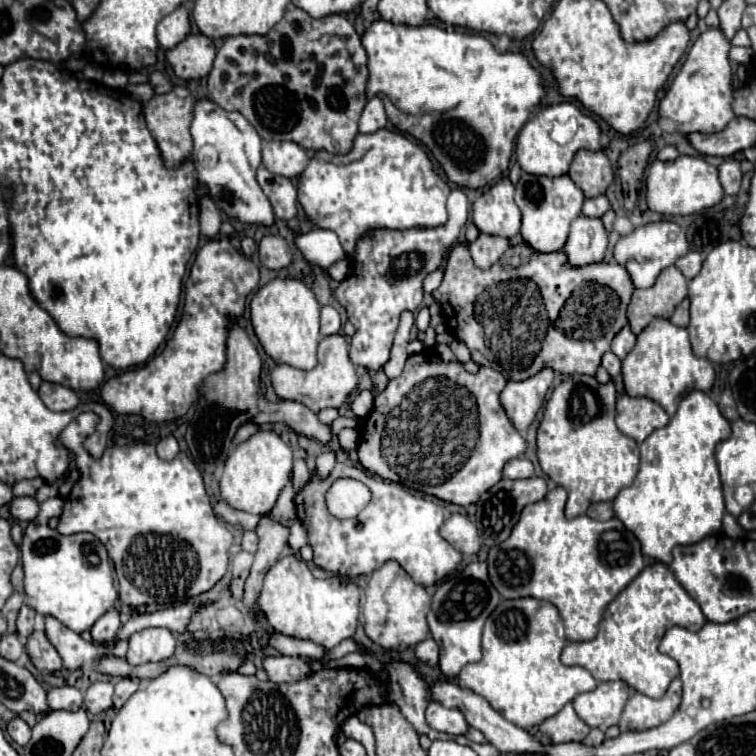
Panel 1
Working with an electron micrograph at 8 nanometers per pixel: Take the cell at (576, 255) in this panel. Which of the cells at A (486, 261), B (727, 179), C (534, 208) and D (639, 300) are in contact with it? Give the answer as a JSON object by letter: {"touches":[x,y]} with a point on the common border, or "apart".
{"A":"apart","B":"apart","C":{"touches":[568,231]},"D":"apart"}

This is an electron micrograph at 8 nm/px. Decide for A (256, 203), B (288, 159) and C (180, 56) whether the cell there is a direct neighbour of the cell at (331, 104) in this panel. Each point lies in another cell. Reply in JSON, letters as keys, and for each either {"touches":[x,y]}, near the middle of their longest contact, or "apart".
{"A":{"touches":[241,114]},"B":{"touches":[288,141]},"C":{"touches":[212,63]}}

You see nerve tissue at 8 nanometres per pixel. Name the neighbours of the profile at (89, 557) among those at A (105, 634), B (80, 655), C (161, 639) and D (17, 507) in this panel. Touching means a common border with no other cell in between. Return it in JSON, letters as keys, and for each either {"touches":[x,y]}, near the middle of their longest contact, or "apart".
{"A":{"touches":[100,616]},"B":{"touches":[62,623]},"C":"apart","D":{"touches":[36,515]}}

